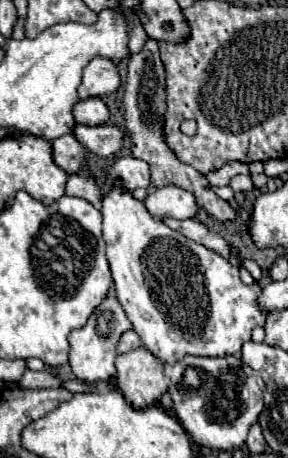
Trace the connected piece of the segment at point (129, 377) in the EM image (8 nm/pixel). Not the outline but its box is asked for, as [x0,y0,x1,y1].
[116,346,170,408]

